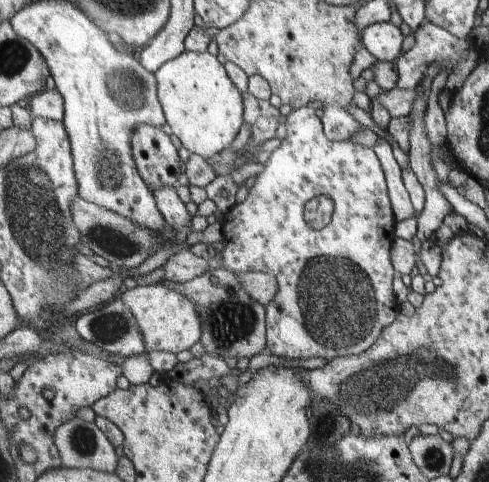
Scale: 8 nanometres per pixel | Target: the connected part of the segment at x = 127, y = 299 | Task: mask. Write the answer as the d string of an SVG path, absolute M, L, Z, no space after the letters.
M165 284L144 285L135 287L124 291L121 294L121 300L124 301L126 306L132 310L132 313L137 319L140 326L146 352L163 351L166 353L179 354L181 350L192 350L192 348L202 339L203 327L202 320L199 316L199 309L192 299L187 298L186 295L181 294L179 291L168 287Z

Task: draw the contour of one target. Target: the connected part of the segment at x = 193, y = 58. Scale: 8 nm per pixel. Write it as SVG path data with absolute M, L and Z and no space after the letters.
M185 51L177 58L167 61L156 72L158 80L158 94L162 104L167 123L172 132L181 140L184 148L189 153L194 152L209 160L219 154L235 140L235 136L241 132L244 119L244 98L241 91L229 76L224 64L217 60L217 56L206 53Z

